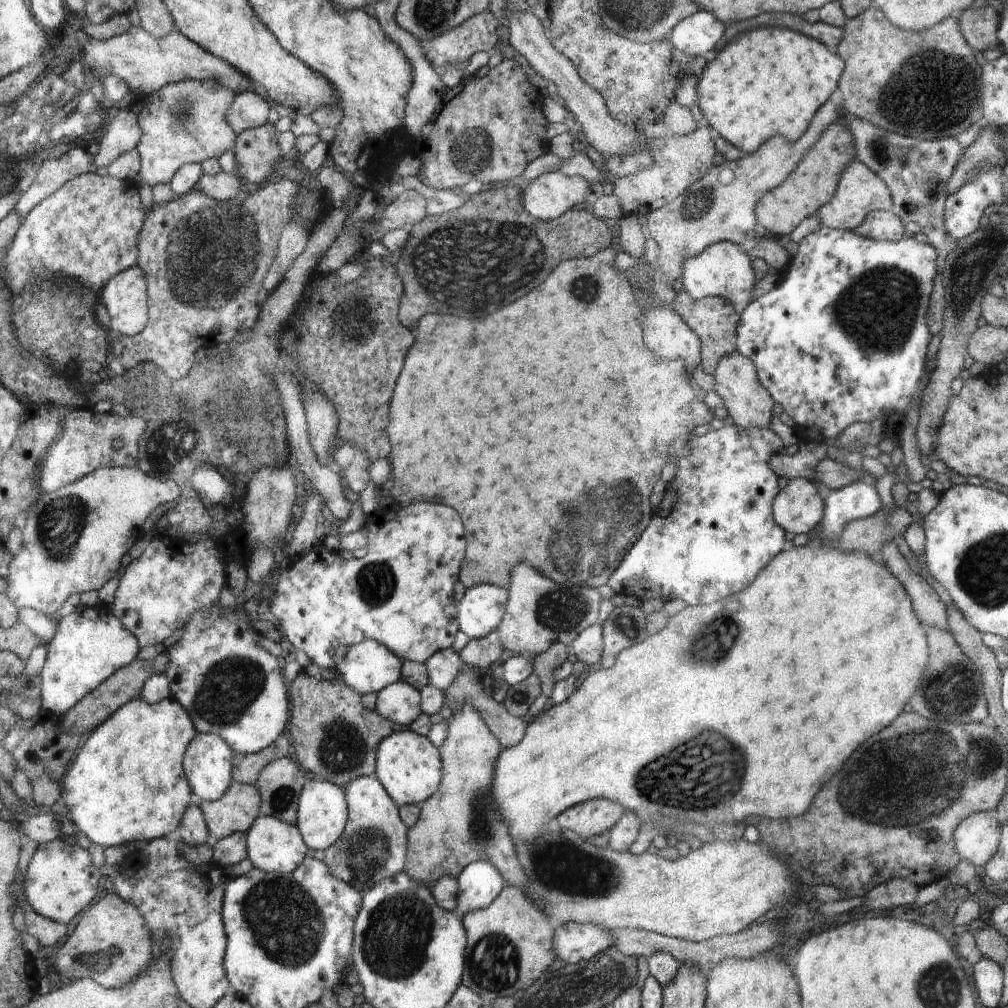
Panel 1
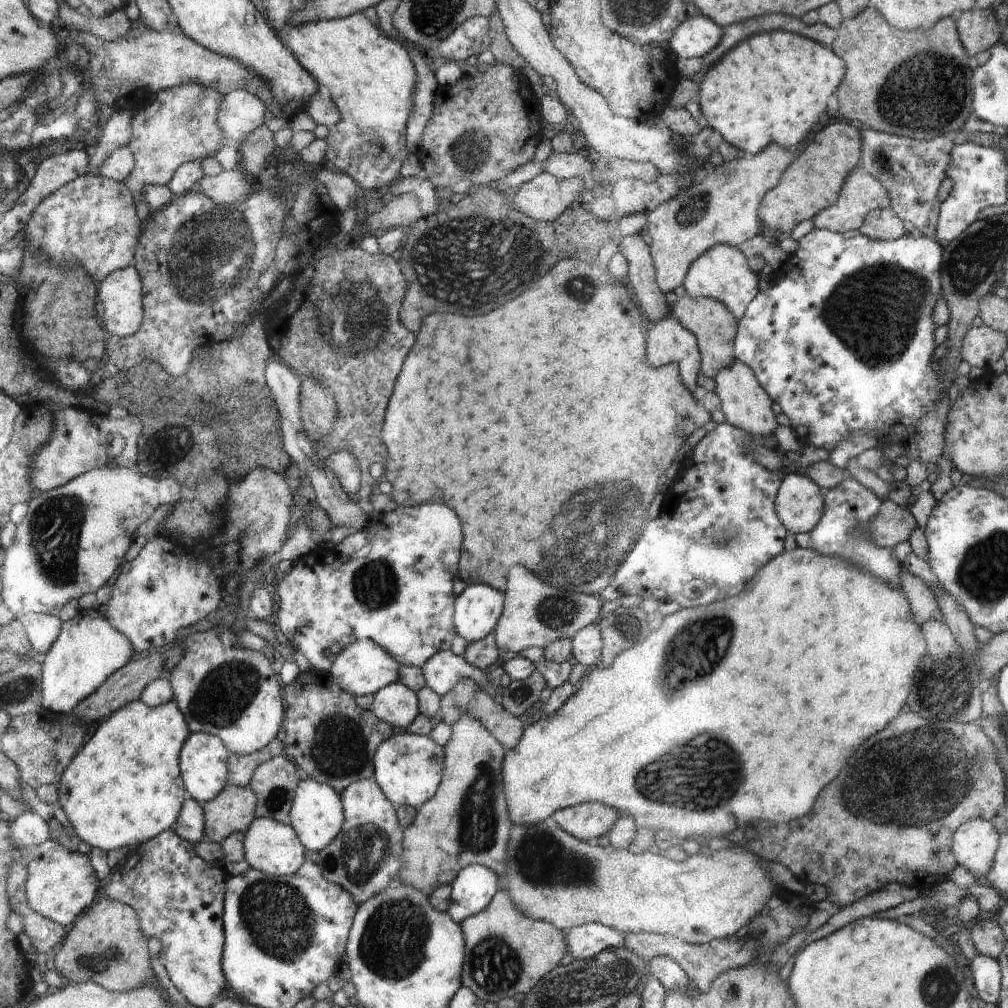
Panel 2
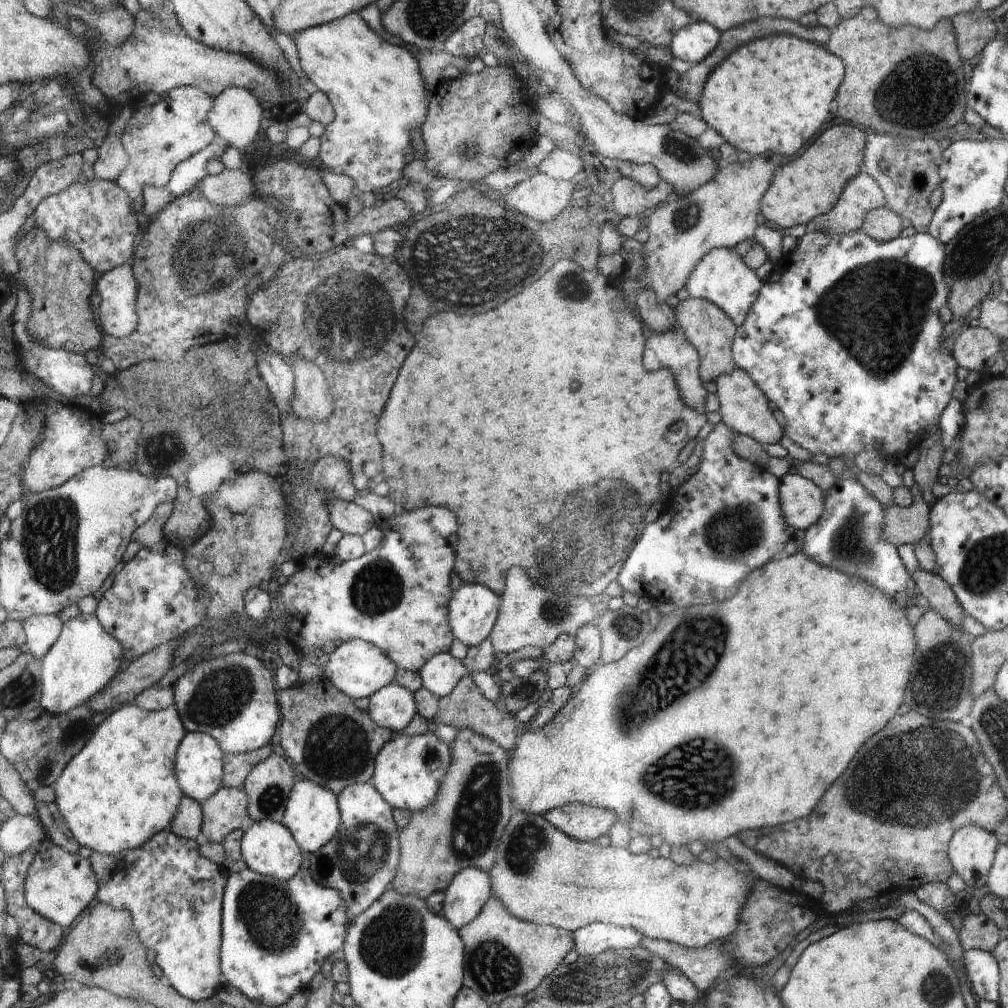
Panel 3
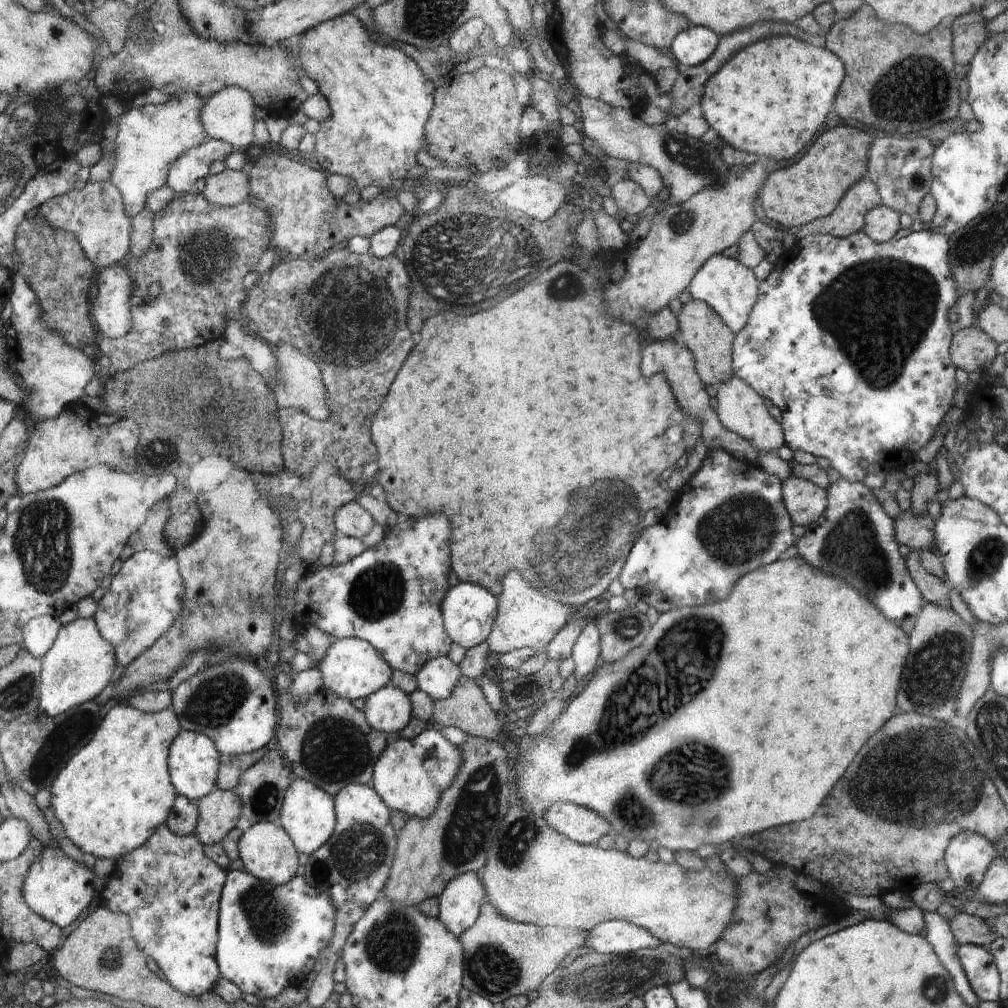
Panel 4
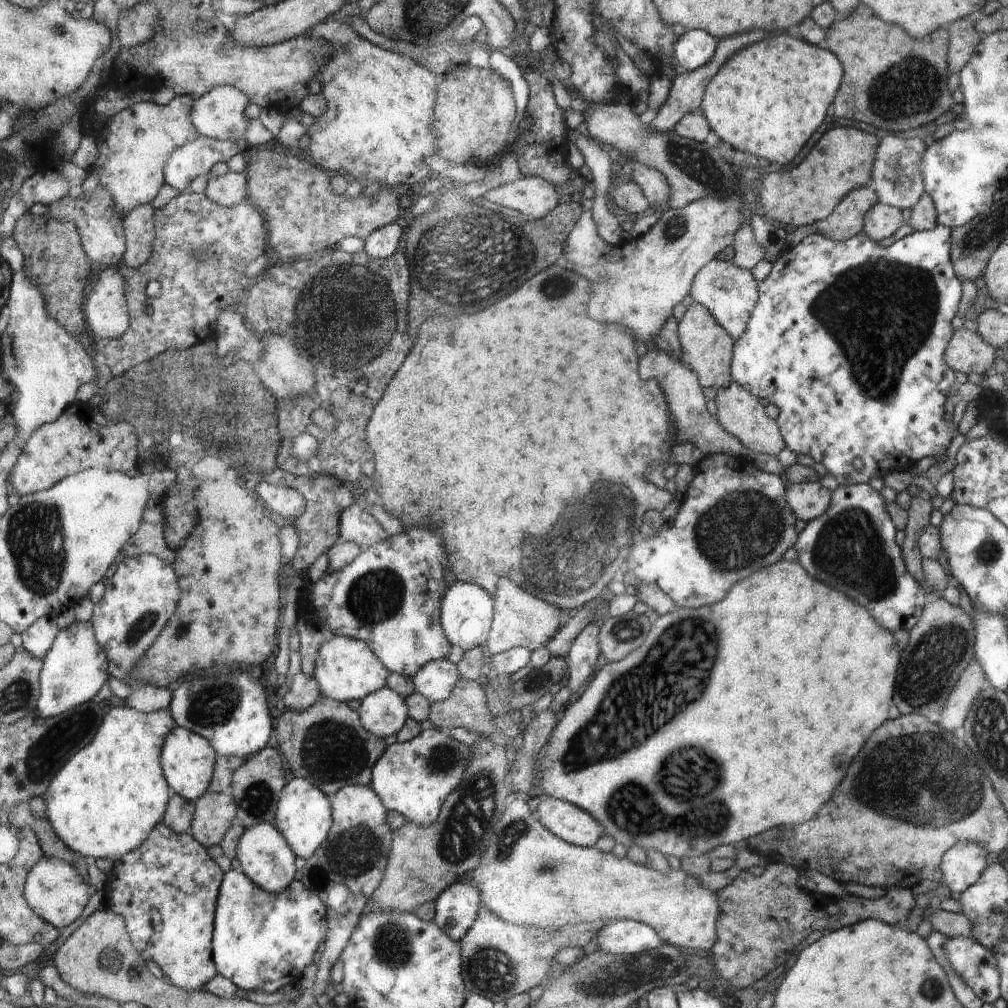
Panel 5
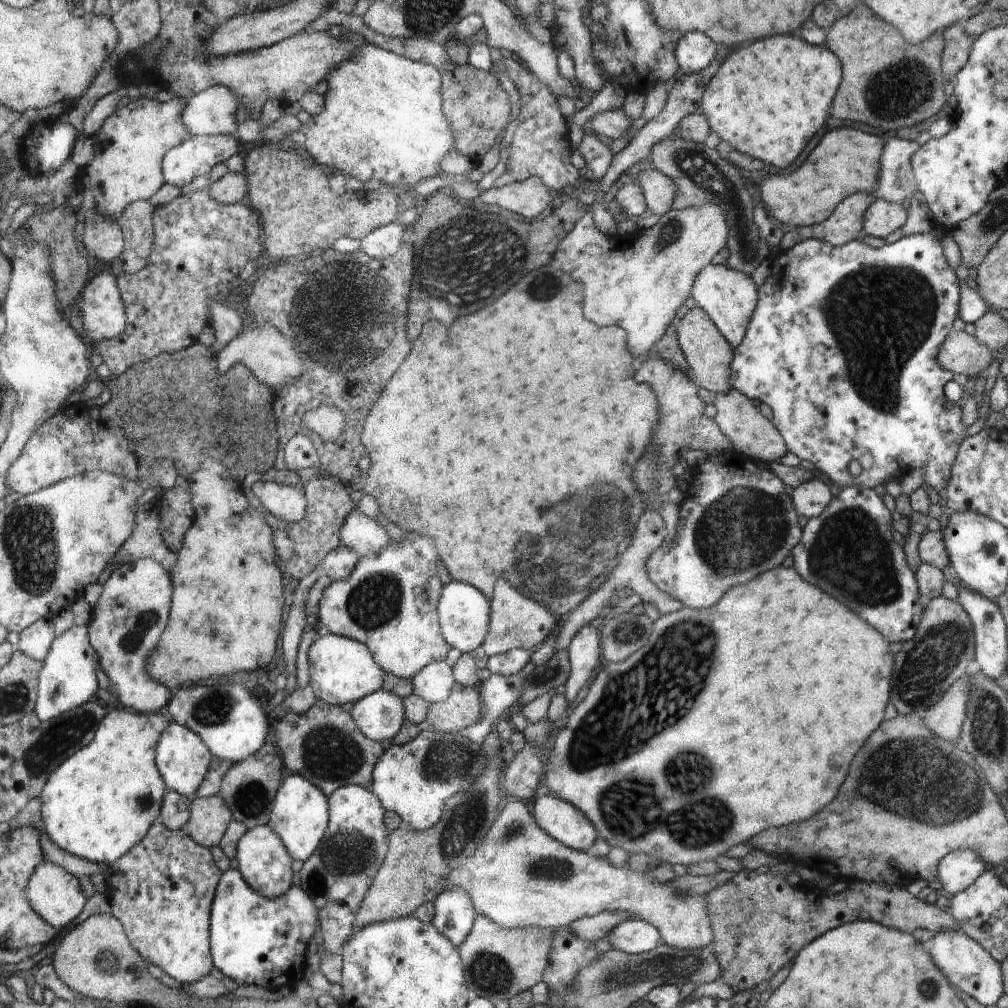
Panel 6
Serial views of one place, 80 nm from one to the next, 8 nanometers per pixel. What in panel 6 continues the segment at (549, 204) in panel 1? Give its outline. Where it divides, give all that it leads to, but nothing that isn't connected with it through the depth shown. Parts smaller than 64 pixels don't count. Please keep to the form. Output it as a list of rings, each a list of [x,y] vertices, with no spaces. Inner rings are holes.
[[[530,177],[508,183],[501,188],[492,186],[489,190],[482,191],[478,198],[486,204],[500,206],[533,220],[534,216],[538,216],[548,206],[548,202],[553,200],[548,189],[541,178]]]

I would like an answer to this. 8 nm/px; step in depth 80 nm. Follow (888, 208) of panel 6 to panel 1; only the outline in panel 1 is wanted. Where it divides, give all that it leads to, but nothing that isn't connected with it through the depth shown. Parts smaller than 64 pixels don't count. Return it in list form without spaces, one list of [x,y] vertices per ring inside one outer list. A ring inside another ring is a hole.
[[[873,210],[853,232],[877,241],[898,242],[904,236],[904,224],[890,211]]]

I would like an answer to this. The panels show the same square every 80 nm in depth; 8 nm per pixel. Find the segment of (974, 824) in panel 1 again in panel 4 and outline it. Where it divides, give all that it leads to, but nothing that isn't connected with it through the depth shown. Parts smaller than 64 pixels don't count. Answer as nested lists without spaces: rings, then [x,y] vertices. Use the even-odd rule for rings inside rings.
[[[964,831],[952,838],[943,858],[950,877],[964,892],[977,890],[996,856],[998,854],[993,842],[981,834]]]

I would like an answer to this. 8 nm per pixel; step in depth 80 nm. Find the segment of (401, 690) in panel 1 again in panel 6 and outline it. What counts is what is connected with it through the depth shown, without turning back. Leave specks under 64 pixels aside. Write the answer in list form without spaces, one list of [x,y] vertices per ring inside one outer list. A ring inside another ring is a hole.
[[[382,688],[356,701],[351,715],[364,736],[375,741],[390,740],[399,734],[406,720],[406,707],[399,695]]]

